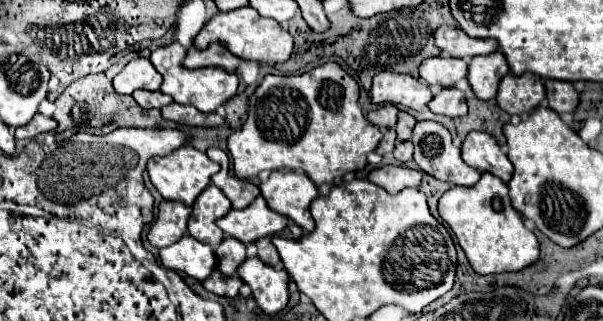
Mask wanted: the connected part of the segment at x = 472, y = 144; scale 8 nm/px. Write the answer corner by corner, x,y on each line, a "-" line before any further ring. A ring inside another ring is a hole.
470,132
466,136
462,142
462,160
480,172
498,176
502,182
510,182
512,178
512,162
486,132

